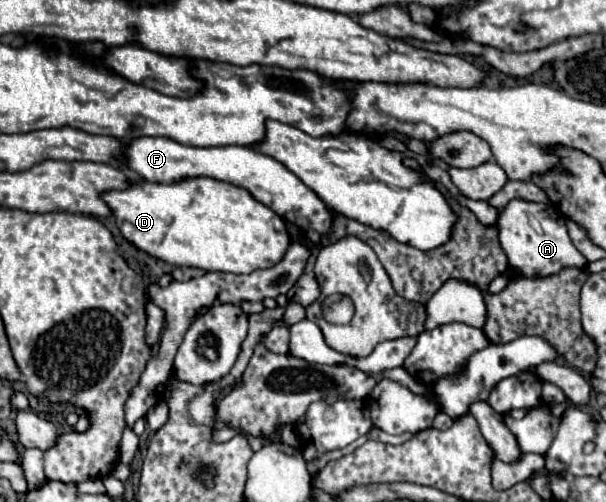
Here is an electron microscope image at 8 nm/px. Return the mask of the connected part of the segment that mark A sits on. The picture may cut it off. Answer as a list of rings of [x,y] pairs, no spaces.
[[[511,200],[497,218],[497,230],[501,248],[505,250],[509,264],[527,278],[551,276],[565,266],[577,266],[577,268],[587,266],[587,258],[573,246],[567,234],[565,216],[555,206],[527,200]]]

